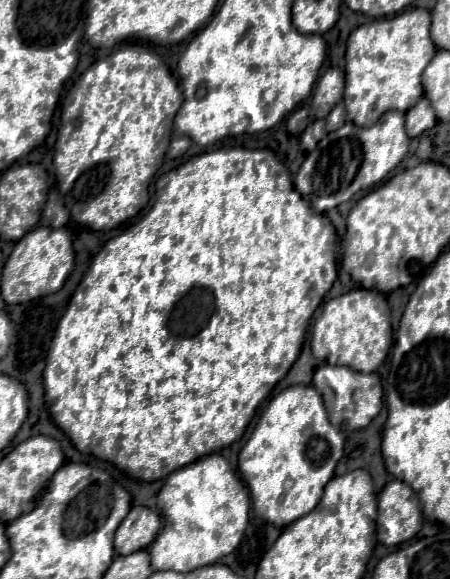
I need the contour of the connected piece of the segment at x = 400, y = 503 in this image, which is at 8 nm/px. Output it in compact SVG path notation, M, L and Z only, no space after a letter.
M400 480L388 484L378 496L377 539L386 546L408 542L422 528L416 492Z

